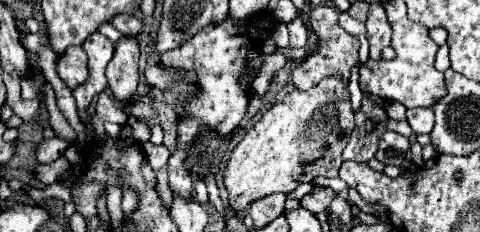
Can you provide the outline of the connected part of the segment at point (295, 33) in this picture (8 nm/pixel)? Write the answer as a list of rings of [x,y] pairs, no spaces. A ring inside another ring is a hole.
[[[296,16],[292,22],[288,22],[288,30],[290,30],[290,46],[294,48],[302,48],[308,42],[308,28],[302,20],[302,16]]]

